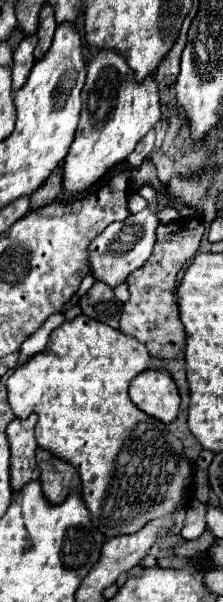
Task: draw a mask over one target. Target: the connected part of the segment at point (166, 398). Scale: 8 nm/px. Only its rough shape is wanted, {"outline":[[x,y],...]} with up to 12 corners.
{"outline":[[149,368],[131,380],[137,408],[169,424],[179,410],[171,374]]}

